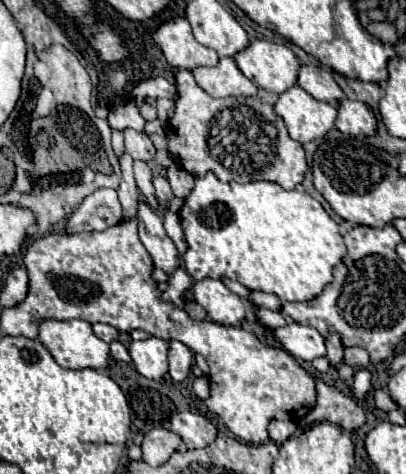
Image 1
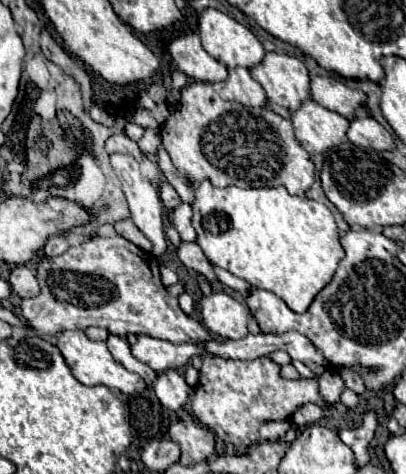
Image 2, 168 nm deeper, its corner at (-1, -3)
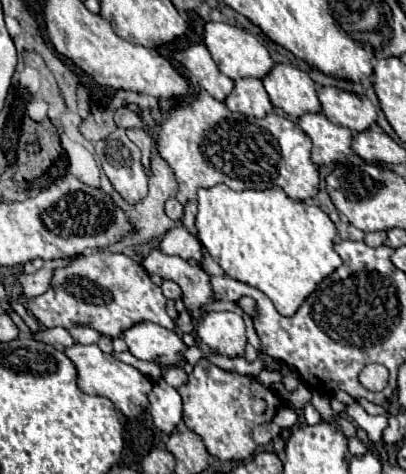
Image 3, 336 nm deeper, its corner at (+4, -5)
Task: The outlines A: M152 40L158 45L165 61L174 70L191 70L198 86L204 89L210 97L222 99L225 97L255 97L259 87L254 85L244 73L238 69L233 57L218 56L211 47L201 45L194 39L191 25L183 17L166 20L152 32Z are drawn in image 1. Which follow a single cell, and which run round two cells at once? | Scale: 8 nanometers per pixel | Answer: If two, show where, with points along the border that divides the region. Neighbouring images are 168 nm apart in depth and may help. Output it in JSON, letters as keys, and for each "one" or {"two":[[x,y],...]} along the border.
{"A":{"two":[[219,56],[215,64],[197,65],[191,70]]}}

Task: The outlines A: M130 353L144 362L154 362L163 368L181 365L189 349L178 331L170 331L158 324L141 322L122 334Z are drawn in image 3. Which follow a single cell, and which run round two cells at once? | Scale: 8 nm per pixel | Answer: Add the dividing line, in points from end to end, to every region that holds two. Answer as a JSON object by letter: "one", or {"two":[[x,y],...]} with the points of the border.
{"A":"one"}

